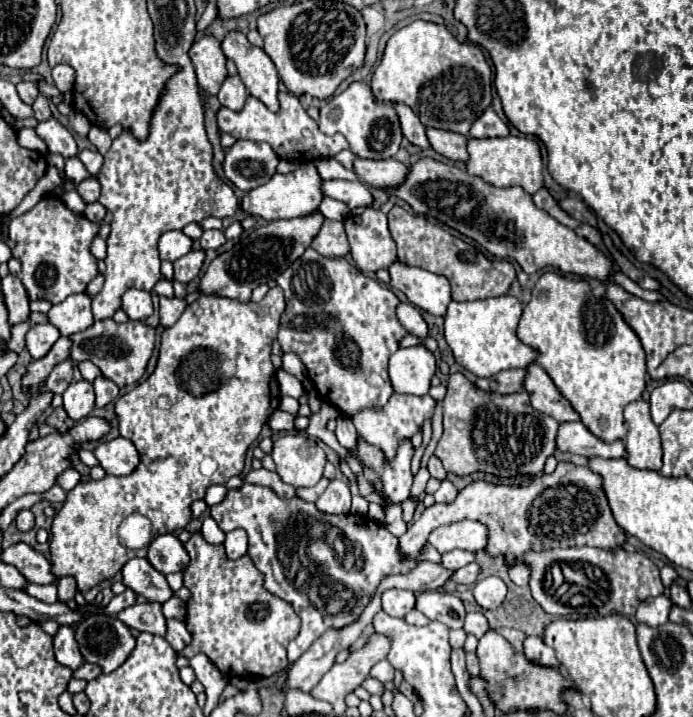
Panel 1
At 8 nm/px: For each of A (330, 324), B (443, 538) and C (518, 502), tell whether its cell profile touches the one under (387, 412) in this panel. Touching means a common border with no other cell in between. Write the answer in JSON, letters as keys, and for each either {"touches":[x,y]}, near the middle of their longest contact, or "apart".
{"A":{"touches":[373,408]},"B":"apart","C":"apart"}

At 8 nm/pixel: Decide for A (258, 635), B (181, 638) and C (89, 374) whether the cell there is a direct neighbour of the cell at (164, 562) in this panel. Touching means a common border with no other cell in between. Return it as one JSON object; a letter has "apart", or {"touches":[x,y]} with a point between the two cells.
{"A":{"touches":[188,556]},"B":"apart","C":"apart"}

